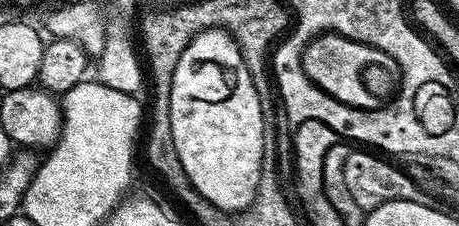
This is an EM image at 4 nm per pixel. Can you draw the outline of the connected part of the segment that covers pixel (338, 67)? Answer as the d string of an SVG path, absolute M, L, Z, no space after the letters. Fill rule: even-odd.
M320 33L311 38L303 49L303 70L321 91L358 109L378 109L381 103L396 96L401 84L395 58L381 51L378 45L366 45L342 33Z

